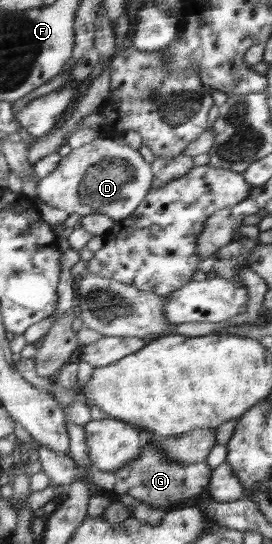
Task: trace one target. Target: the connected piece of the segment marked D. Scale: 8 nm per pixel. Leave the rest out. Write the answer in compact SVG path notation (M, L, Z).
M122 137L97 138L92 143L74 149L64 156L56 171L38 180L34 194L37 199L42 199L46 205L67 211L69 215L76 213L80 217L86 217L92 213L102 213L102 215L108 215L117 222L128 217L138 207L148 190L151 189L153 181L151 164L142 158L139 151L125 145Z

